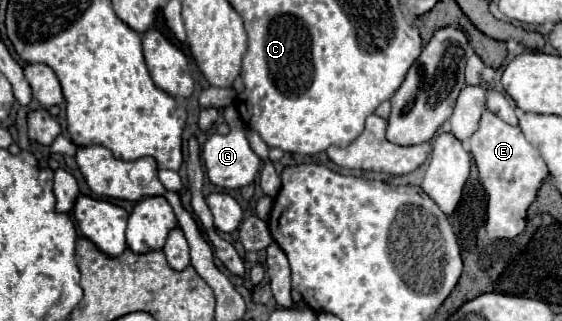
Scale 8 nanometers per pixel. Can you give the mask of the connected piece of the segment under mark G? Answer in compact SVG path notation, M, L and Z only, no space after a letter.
M243 124L243 128L231 128L227 136L217 134L217 132L211 134L202 147L201 158L207 168L209 180L215 186L223 186L229 190L251 184L259 172L259 166L261 166L261 158L251 150L249 140L245 136L245 124Z

